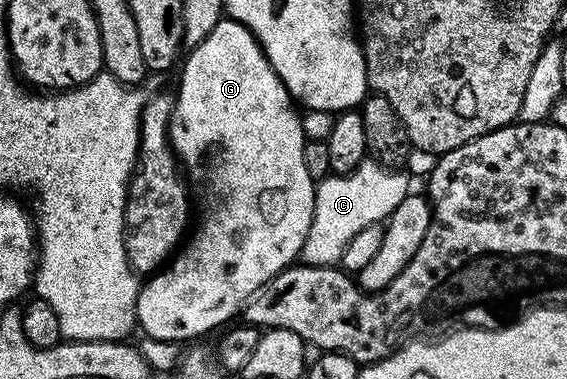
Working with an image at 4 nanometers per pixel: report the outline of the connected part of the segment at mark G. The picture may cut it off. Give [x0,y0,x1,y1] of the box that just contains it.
[136,17,316,343]

